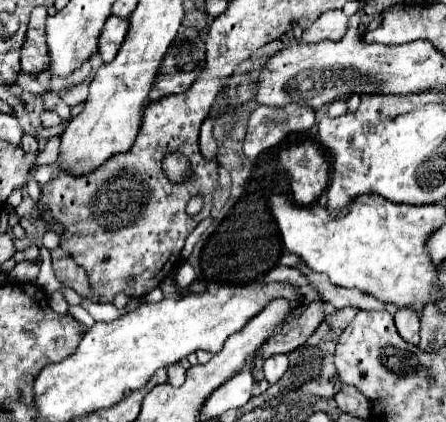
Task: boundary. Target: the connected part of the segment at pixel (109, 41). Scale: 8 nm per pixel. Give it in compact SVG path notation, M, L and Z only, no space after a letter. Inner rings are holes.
M116 16L108 18L98 42L98 50L104 62L114 60L114 56L118 54L118 48L122 46L122 40L126 38L126 32L128 32L128 18L126 20Z

